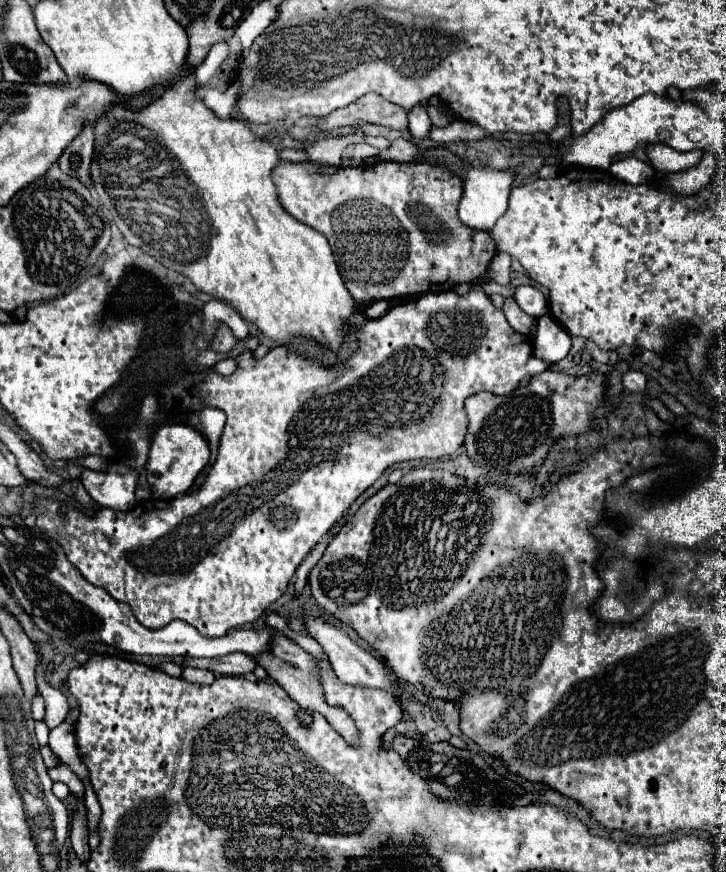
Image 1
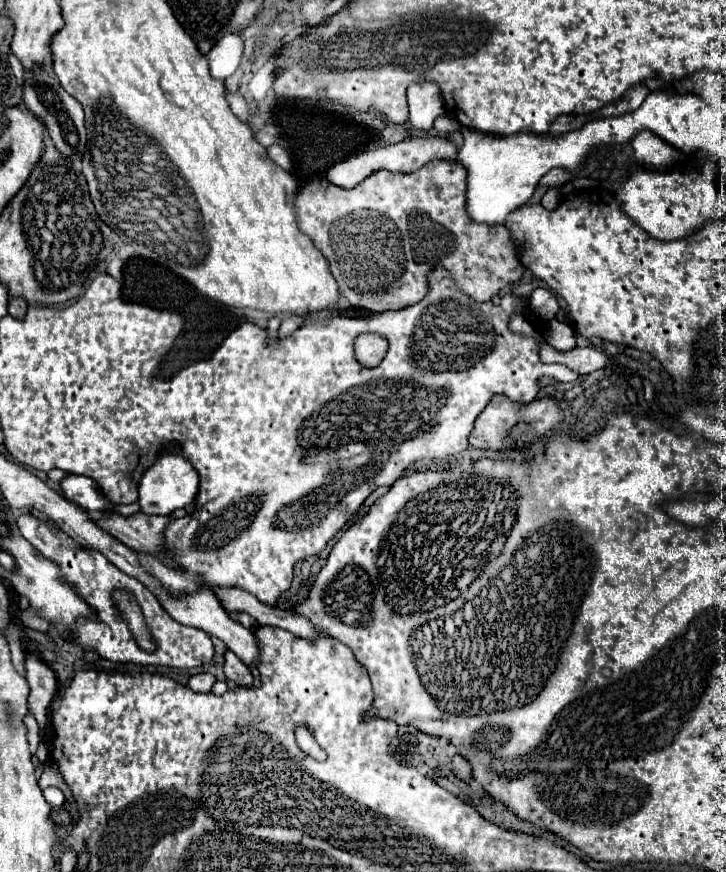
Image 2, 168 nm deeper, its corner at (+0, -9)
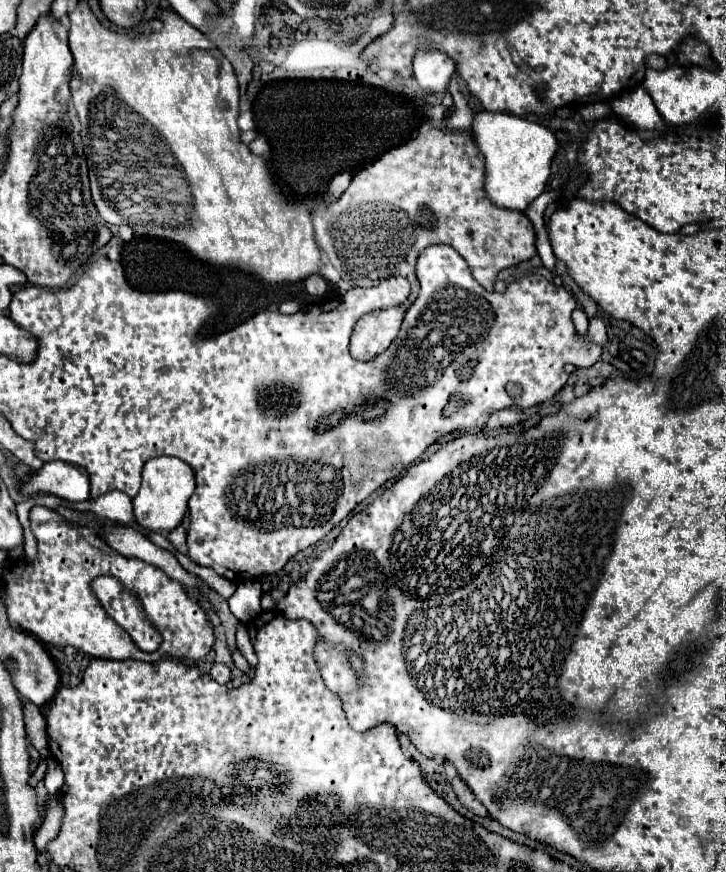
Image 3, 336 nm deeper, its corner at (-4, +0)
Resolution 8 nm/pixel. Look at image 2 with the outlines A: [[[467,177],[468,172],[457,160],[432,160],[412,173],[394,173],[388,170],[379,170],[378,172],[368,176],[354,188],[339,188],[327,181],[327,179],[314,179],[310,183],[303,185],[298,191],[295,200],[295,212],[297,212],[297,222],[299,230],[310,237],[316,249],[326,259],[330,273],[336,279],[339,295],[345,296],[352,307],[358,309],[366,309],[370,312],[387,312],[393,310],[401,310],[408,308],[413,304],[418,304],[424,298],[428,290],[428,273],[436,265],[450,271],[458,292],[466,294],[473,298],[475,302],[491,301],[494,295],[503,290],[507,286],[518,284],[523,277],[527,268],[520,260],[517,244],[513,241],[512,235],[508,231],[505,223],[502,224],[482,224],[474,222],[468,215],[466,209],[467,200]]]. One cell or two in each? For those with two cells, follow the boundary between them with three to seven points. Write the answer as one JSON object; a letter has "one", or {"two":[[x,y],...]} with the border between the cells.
{"A":"one"}

